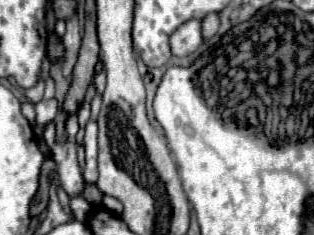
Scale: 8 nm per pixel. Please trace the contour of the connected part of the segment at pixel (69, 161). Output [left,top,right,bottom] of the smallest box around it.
[48,112,84,198]

